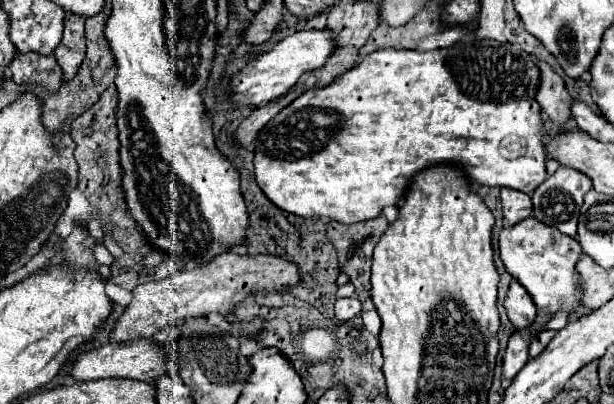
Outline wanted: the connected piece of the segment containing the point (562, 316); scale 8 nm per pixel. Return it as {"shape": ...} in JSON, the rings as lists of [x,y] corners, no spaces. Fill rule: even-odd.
{"shape":[[[560,310],[557,312],[557,314],[555,314],[555,318],[553,318],[553,320],[551,320],[547,326],[543,326],[543,328],[541,328],[541,331],[562,329],[567,325],[569,315],[570,313],[566,310]]]}

